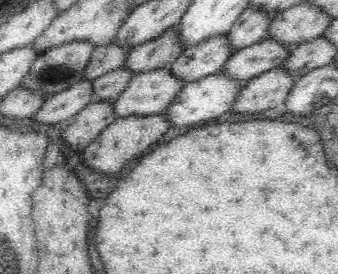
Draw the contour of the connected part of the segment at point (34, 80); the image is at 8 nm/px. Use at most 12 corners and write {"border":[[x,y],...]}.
{"border":[[71,42],[37,55],[21,89],[46,99],[78,84],[93,49]]}

